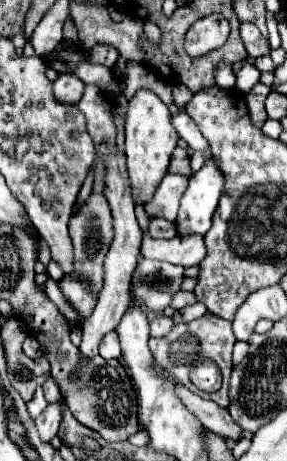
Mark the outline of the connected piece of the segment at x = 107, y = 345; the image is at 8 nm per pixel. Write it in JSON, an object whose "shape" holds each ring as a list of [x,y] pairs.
{"shape":[[[109,332],[103,340],[101,340],[101,346],[99,346],[99,354],[103,358],[119,358],[121,356],[121,348],[119,348],[119,338],[117,338],[117,332]]]}

